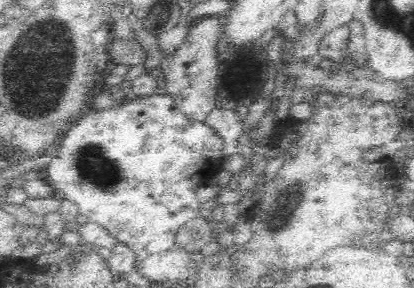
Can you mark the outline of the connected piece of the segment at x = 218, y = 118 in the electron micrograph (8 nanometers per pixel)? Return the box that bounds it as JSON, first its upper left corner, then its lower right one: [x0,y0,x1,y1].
[205,108,244,162]

